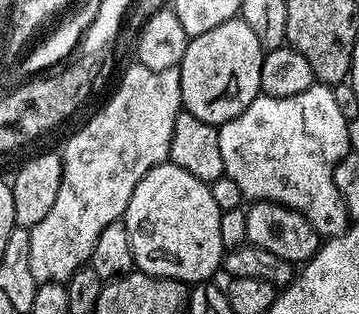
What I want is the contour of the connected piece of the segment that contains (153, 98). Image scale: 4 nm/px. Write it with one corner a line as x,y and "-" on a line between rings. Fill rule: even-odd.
133,64
133,66
121,76
120,87
113,92
112,99
110,99
77,134
69,136
68,143
65,144
64,150
62,149
64,175
62,176
62,184
58,192
58,200
54,200
54,208
50,208
50,212
46,212
46,220
38,220
38,224
34,224
28,230
28,235
30,236
30,272
34,272
37,283
67,283
68,278
74,276
76,270
80,270
91,263
92,253
94,252
94,246
98,244
98,238
102,236
102,232
105,231
110,224
114,224
123,219
126,208
130,204
130,196
134,196
134,188
138,188
138,180
142,180
142,176
146,176
146,172
150,172
150,168
169,161
172,152
172,137
176,135
176,121
182,112
183,104
179,69
151,70
145,66

